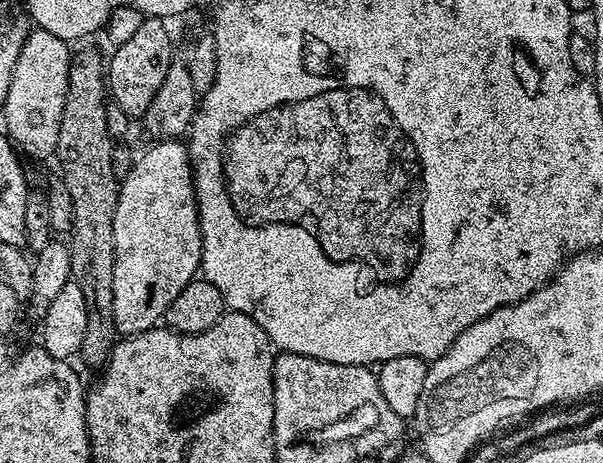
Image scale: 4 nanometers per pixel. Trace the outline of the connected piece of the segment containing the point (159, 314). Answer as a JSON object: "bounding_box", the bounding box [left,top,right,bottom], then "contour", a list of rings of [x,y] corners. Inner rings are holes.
{"bounding_box":[112,138,202,337],"contour":[[[164,138],[153,148],[148,148],[140,156],[140,161],[129,170],[123,173],[119,181],[120,193],[118,194],[118,206],[114,210],[114,300],[112,310],[114,312],[114,322],[116,323],[117,333],[121,337],[136,336],[140,332],[148,332],[157,327],[167,317],[168,308],[186,290],[190,281],[197,279],[200,272],[200,255],[202,254],[202,234],[200,233],[200,215],[196,209],[196,188],[192,185],[192,163],[188,160],[188,149],[179,139]]]}

